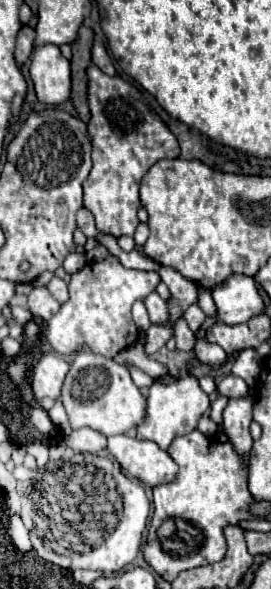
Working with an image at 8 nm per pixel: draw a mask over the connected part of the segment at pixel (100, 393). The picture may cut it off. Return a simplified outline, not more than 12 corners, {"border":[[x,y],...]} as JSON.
{"border":[[78,350],[62,386],[72,428],[126,434],[146,398],[126,366]]}

